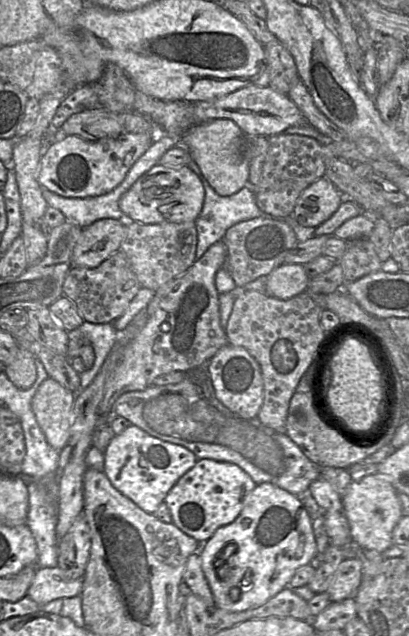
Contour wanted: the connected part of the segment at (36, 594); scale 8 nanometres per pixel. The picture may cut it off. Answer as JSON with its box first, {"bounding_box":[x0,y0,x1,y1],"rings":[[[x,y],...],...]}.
{"bounding_box":[27,567,82,606],"rings":[[[59,567],[37,568],[27,596],[43,606],[58,598],[80,596],[82,589],[82,578],[67,579],[65,571]]]}

